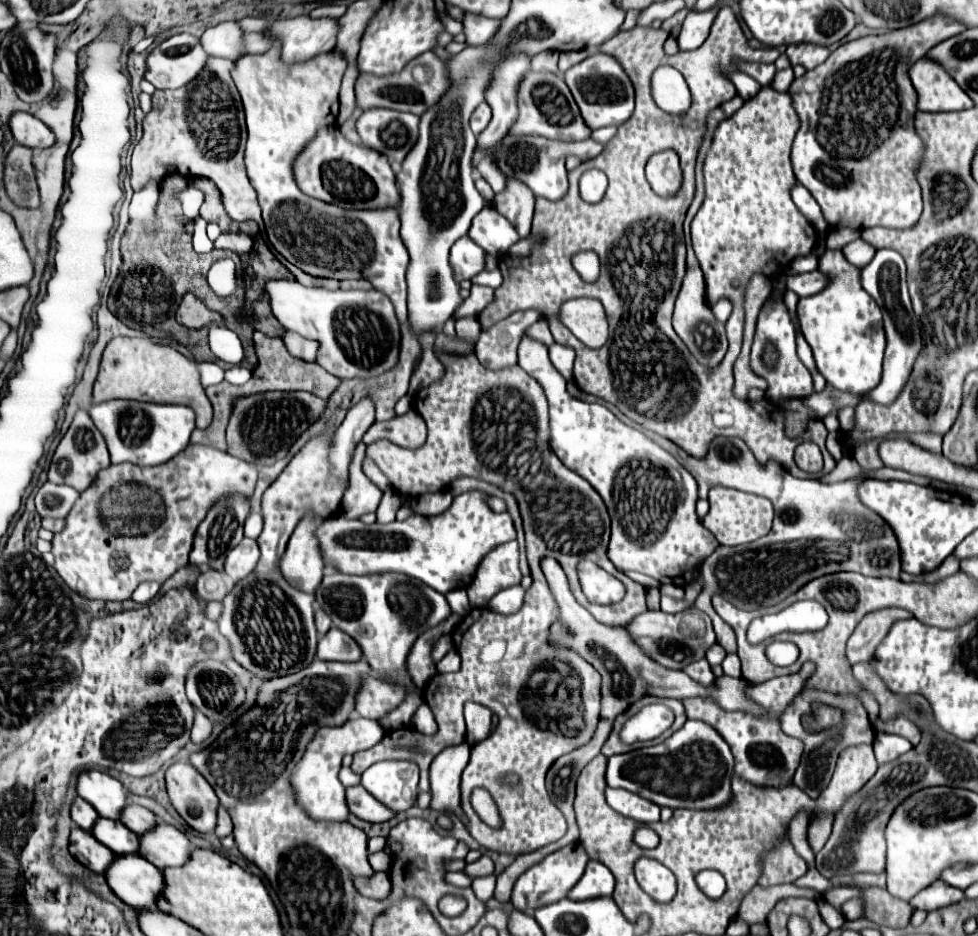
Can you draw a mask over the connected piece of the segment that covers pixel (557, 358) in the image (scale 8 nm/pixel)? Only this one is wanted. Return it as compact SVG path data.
M559 343L549 345L549 359L565 379L571 379L571 369L575 361L575 351L571 347L563 347Z

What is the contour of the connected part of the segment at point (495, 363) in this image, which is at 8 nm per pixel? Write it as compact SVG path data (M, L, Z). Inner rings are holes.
M537 309L511 313L507 319L483 329L475 345L475 355L485 367L499 369L517 363L517 341L535 321L541 319Z

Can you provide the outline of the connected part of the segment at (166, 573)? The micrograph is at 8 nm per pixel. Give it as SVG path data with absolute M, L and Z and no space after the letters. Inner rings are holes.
M189 445L187 449L183 449L171 461L155 465L155 467L139 467L139 465L133 465L133 463L110 464L98 473L89 489L85 489L79 495L75 507L65 517L65 529L53 535L53 541L51 541L51 545L53 545L51 553L55 555L55 565L53 567L73 591L77 591L79 595L83 595L87 599L103 599L103 601L131 599L131 593L135 591L135 587L141 581L159 581L159 583L163 583L177 569L185 567L189 563L189 553L191 553L191 547L193 547L195 531L197 531L199 523L205 519L207 511L219 499L225 499L229 495L241 495L245 499L251 499L251 495L255 491L257 475L259 475L257 465L251 465L251 463L247 463L243 459L237 459L237 457L225 453L225 451L219 451L219 449L207 447L207 445ZM124 482L141 483L149 485L149 487L155 487L155 489L161 489L163 503L167 507L167 515L165 515L165 519L161 519L161 525L151 535L139 535L139 537L127 539L127 537L111 535L101 525L99 499L103 497L103 493L109 487Z

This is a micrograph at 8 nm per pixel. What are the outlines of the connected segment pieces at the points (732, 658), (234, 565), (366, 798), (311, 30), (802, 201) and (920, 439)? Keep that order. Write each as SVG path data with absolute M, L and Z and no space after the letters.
M727 655L721 666L725 675L741 677L741 662L737 655Z
M245 537L235 549L229 551L225 561L225 571L231 577L231 581L239 581L247 577L259 561L259 545L255 539Z
M349 787L347 803L353 815L369 823L383 823L395 817L395 811L387 809L387 805L383 805L381 801L375 801L373 795L365 787Z
M295 17L275 21L267 33L271 33L271 37L281 39L281 59L287 65L295 65L305 63L319 53L329 53L335 49L337 21Z
M797 183L797 187L793 187L793 201L799 207L799 211L809 219L809 223L815 227L815 231L819 235L827 235L829 233L829 223L825 223L819 205L811 197L811 193L799 183Z
M923 433L923 435L909 435L911 443L921 445L923 449L931 451L931 453L941 453L941 435L933 435L933 433Z

